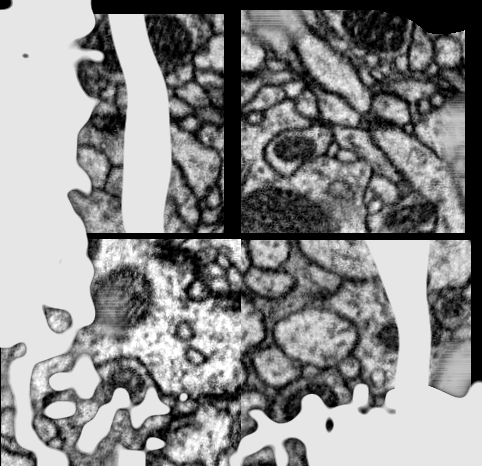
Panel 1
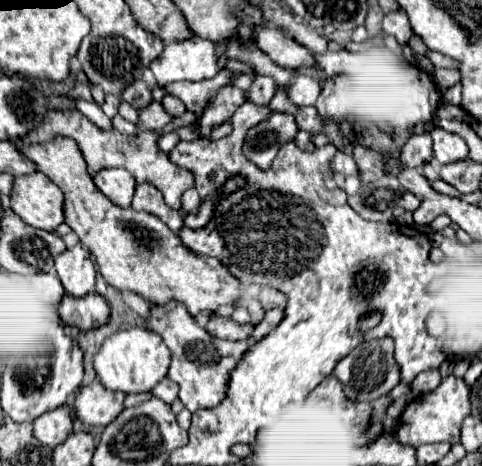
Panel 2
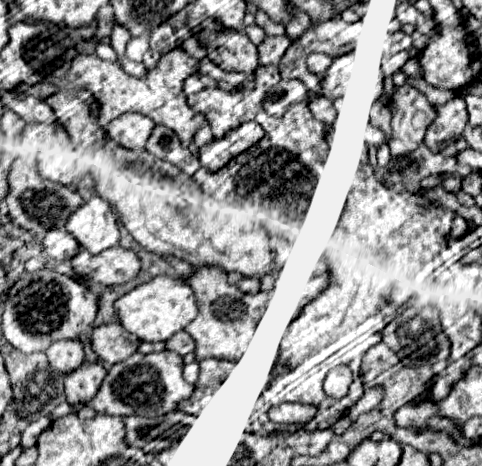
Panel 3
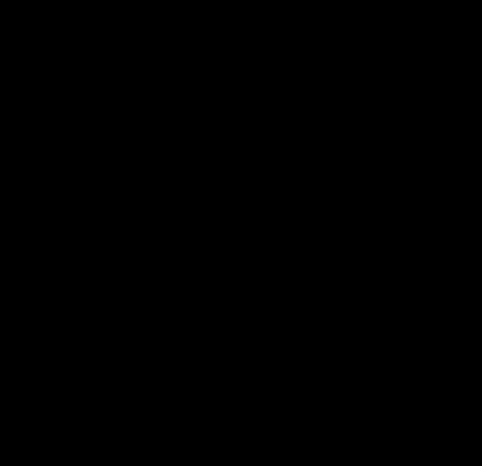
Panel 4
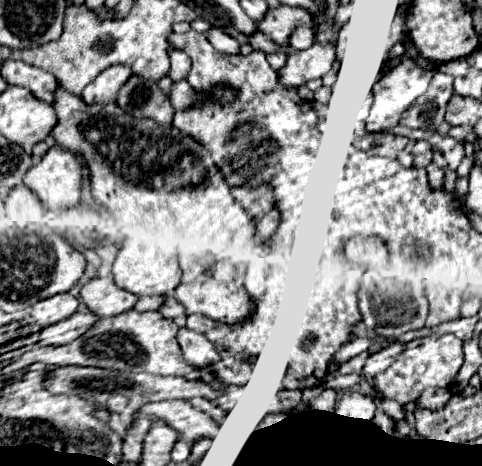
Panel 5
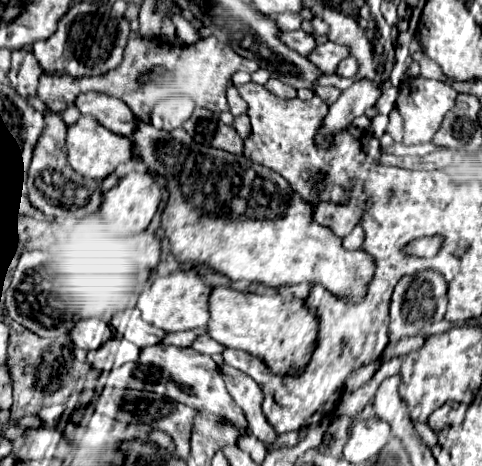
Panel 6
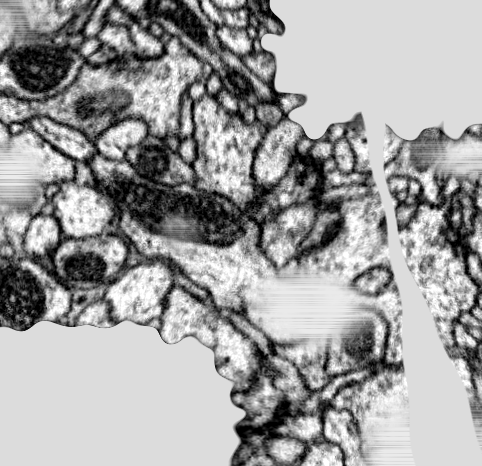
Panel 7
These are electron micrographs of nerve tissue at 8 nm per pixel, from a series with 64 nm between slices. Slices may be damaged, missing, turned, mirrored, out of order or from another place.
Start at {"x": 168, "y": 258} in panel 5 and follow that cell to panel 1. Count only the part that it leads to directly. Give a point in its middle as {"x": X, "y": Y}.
{"x": 319, "y": 338}

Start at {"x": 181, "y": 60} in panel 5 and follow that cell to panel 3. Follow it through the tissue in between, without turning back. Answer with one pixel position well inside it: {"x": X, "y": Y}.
{"x": 203, "y": 137}

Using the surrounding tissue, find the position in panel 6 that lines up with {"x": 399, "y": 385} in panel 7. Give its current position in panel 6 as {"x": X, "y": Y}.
{"x": 459, "y": 342}

